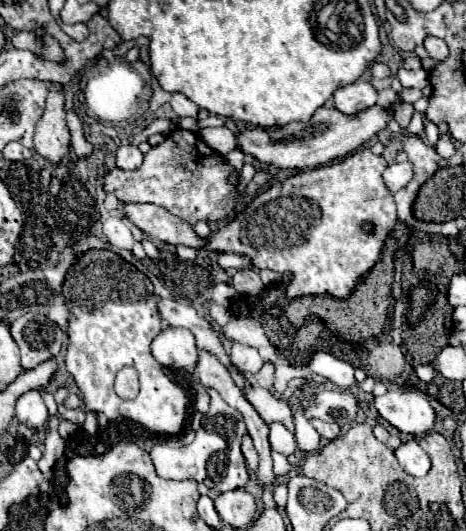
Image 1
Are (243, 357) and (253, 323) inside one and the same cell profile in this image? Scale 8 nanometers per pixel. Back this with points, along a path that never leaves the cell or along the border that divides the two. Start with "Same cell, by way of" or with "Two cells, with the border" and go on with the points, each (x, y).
Two cells, with the border (232, 343), (240, 342), (241, 344), (246, 344), (247, 346), (252, 346), (253, 348), (257, 349)

